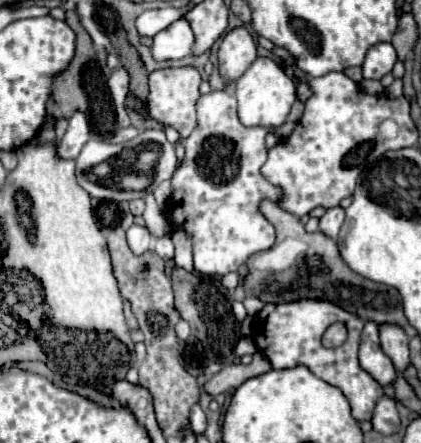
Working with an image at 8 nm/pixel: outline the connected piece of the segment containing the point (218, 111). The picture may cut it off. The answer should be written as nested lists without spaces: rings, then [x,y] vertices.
[[[213,91],[197,99],[197,127],[185,139],[185,159],[171,177],[173,205],[171,225],[183,227],[193,239],[195,271],[201,275],[225,275],[237,271],[253,253],[265,251],[275,243],[275,227],[261,215],[261,199],[279,201],[281,191],[267,183],[261,175],[261,165],[267,159],[265,135],[271,129],[245,127],[237,117],[237,101],[233,93]]]

